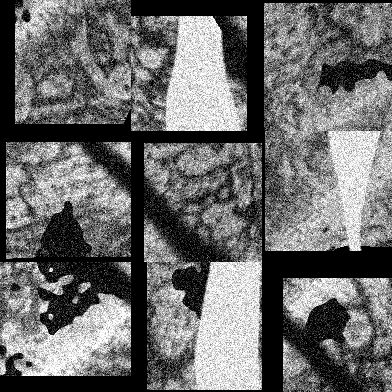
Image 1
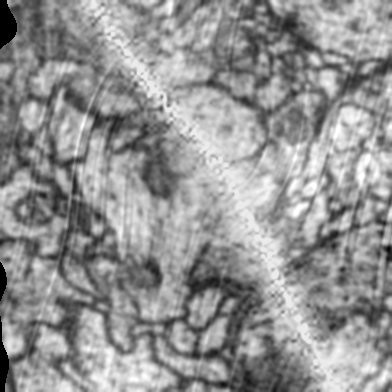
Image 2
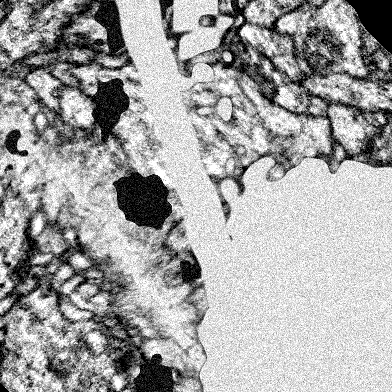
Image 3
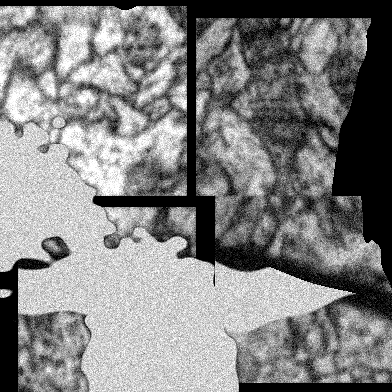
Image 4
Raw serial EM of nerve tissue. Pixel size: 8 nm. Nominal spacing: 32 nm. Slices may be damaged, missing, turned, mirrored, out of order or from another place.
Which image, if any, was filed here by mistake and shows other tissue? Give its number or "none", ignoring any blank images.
none

